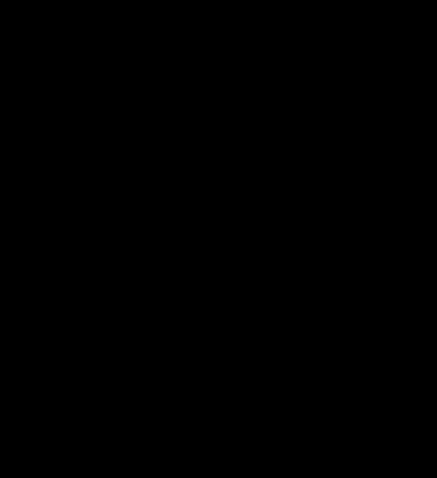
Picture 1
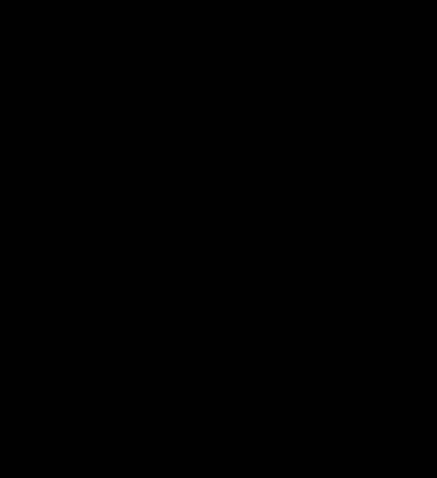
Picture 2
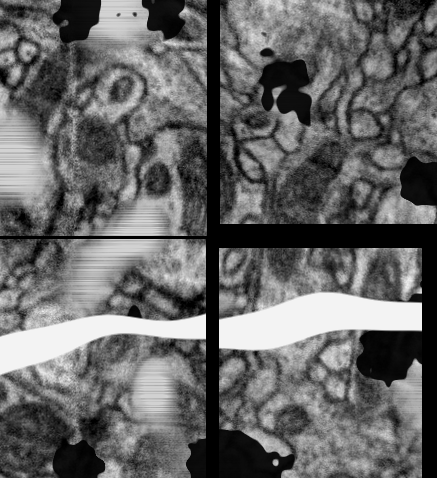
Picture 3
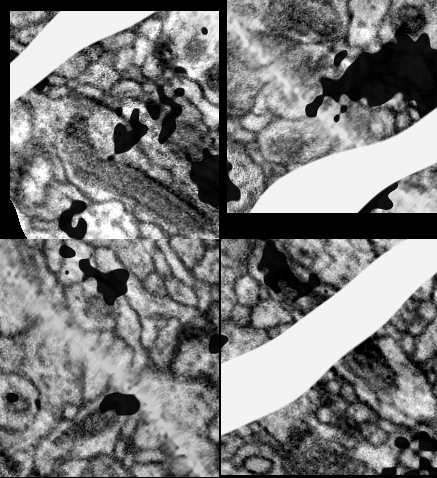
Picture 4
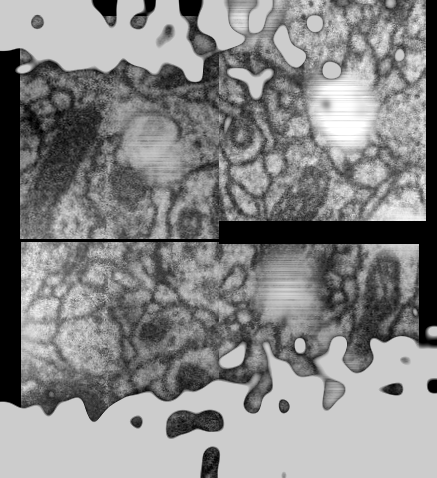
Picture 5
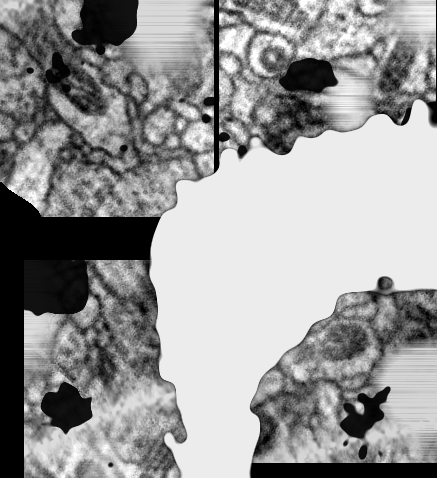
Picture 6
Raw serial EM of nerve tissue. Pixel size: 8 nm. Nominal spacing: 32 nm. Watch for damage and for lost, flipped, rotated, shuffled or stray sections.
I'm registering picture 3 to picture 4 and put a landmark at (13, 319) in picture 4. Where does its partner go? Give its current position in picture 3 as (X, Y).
(166, 135)

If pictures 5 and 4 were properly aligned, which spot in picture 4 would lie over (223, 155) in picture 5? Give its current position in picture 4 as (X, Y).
(67, 302)

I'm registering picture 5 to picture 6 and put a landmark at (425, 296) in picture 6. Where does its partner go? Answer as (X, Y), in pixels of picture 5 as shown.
(110, 353)

